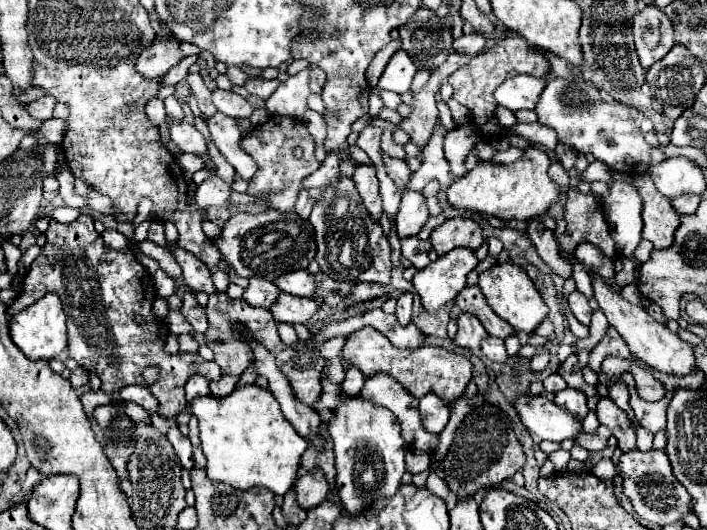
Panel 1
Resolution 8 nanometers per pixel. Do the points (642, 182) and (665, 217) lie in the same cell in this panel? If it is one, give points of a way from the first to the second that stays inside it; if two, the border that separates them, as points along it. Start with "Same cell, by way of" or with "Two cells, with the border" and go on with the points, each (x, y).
Same cell, by way of (650, 202)

